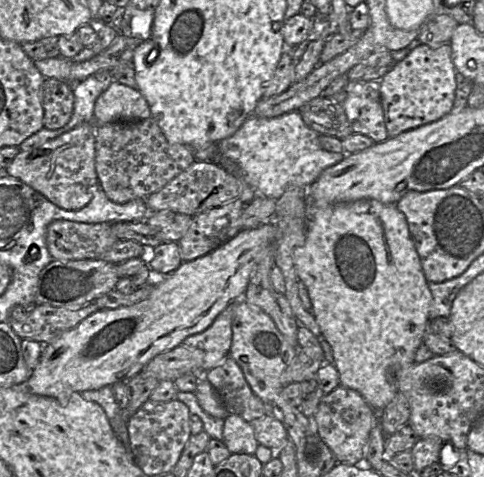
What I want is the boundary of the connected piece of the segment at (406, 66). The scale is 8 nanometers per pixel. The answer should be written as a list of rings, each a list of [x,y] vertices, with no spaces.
[[[418,43],[380,82],[381,103],[388,136],[437,121],[451,112],[456,93],[456,69],[449,43],[435,47]]]

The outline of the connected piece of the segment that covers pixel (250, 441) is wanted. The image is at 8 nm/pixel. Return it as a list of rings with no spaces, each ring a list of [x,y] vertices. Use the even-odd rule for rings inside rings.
[[[235,414],[224,419],[222,440],[231,454],[254,455],[259,446],[251,423]]]

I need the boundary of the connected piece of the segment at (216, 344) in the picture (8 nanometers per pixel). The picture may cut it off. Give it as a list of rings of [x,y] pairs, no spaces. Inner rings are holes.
[[[231,302],[205,331],[187,337],[183,345],[203,351],[202,371],[205,373],[221,364],[227,357],[232,343],[234,304]]]

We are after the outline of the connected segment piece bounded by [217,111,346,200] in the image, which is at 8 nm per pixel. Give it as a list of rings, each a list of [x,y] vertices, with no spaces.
[[[299,111],[275,118],[262,118],[252,114],[233,135],[217,143],[217,151],[236,163],[244,180],[259,195],[277,200],[288,186],[308,188],[326,168],[345,157],[344,153],[329,152],[321,148],[319,135],[304,123]]]

